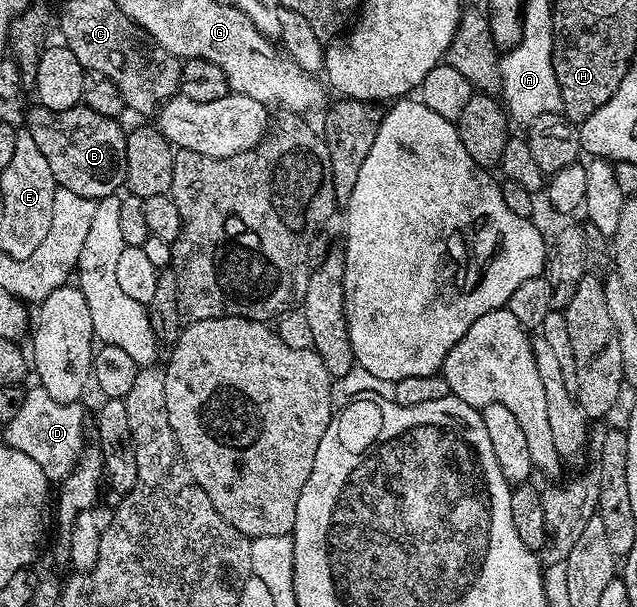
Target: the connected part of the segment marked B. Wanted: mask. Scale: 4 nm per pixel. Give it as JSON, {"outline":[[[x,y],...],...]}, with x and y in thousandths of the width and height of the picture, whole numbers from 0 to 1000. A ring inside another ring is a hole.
{"outline":[[[124,170],[110,176],[108,181],[75,181],[53,176],[44,186],[41,216],[47,222],[53,222],[53,236],[60,236],[66,255],[72,255],[72,269],[78,269],[78,282],[85,288],[89,306],[104,315],[116,315],[116,321],[152,333],[159,325],[174,325],[187,320],[196,310],[201,222],[196,208],[188,208],[188,203],[181,193],[154,189],[154,183],[141,183],[141,176]]]}

